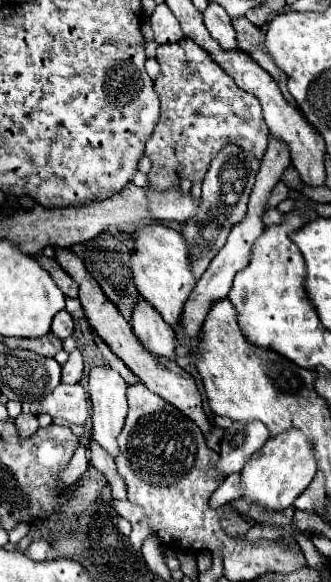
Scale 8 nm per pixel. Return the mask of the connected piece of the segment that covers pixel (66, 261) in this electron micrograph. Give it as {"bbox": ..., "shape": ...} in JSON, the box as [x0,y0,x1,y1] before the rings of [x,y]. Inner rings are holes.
{"bbox":[54,248,212,434],"shape":[[[54,248],[54,252],[56,252],[58,264],[78,282],[78,286],[80,286],[80,296],[78,296],[78,300],[80,300],[82,310],[84,310],[84,314],[86,314],[90,326],[94,328],[94,332],[96,332],[96,334],[110,346],[110,350],[142,380],[142,384],[146,384],[148,390],[152,390],[154,394],[162,396],[166,402],[170,402],[170,404],[176,406],[178,410],[182,410],[188,418],[192,418],[192,420],[198,424],[198,428],[200,428],[204,434],[208,434],[208,432],[212,430],[212,426],[210,426],[210,422],[208,422],[208,418],[206,418],[206,414],[204,414],[204,410],[202,410],[202,396],[200,396],[200,392],[198,392],[198,388],[196,388],[194,378],[192,378],[186,370],[182,370],[176,362],[162,362],[162,360],[154,358],[150,352],[146,352],[146,348],[144,348],[144,346],[140,344],[140,340],[134,336],[132,326],[122,318],[122,314],[118,312],[118,308],[114,308],[114,304],[110,304],[110,300],[106,300],[102,288],[98,288],[98,282],[90,276],[90,272],[86,272],[82,260],[80,260],[72,250],[68,250],[68,248]]]}

